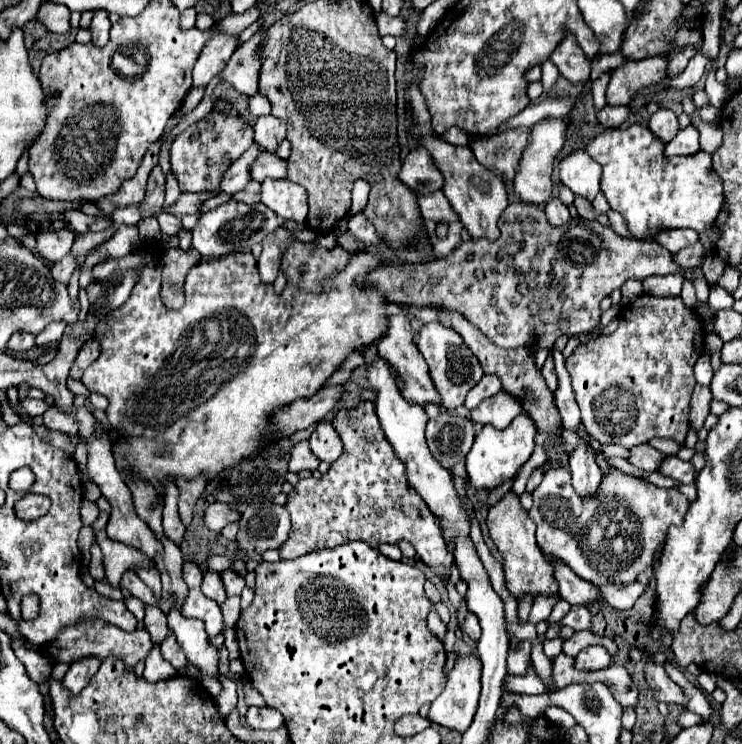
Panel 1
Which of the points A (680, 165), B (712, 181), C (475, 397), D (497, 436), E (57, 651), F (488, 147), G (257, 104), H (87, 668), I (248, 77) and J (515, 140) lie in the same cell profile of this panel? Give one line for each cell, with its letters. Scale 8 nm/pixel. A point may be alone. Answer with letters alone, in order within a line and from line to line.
A B
C
D
E
F J
G
H
I

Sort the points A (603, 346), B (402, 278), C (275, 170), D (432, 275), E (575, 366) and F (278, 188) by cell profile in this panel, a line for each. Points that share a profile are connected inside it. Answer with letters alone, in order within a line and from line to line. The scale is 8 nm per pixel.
A E
B D
C
F

